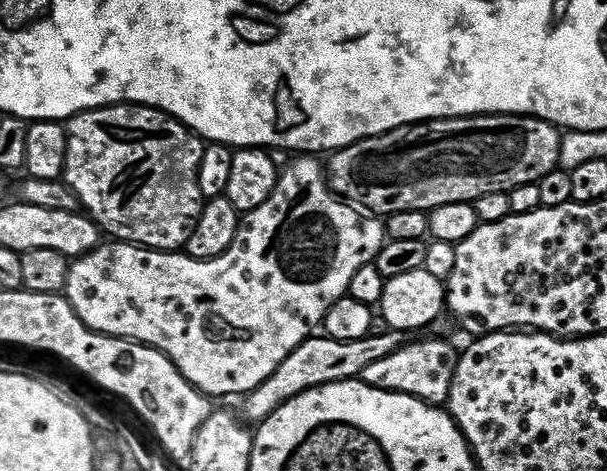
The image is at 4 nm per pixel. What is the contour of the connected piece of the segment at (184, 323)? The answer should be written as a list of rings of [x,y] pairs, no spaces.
[[[302,155],[290,166],[281,170],[276,187],[272,195],[256,211],[245,214],[244,220],[239,224],[234,240],[218,257],[207,256],[203,259],[198,255],[191,255],[186,251],[163,251],[161,249],[143,249],[140,245],[127,245],[125,243],[106,243],[99,244],[97,249],[77,258],[71,264],[68,271],[68,279],[64,296],[66,302],[74,308],[76,315],[89,329],[97,333],[103,333],[109,337],[123,337],[125,341],[136,341],[140,345],[147,345],[156,351],[160,351],[167,359],[174,364],[188,379],[188,383],[194,385],[199,393],[206,394],[211,399],[217,397],[234,397],[250,393],[256,387],[260,387],[304,343],[309,337],[315,336],[314,329],[323,324],[330,310],[339,299],[347,296],[352,283],[352,275],[360,271],[360,267],[373,265],[378,260],[378,253],[386,244],[385,224],[377,216],[363,215],[355,206],[345,202],[341,197],[336,197],[326,183],[324,165],[321,160],[315,159],[310,155]]]

